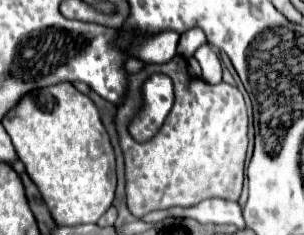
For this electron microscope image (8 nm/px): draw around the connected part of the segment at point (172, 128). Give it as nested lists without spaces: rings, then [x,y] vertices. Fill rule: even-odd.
[[[177,56],[167,64],[149,64],[140,72],[129,75],[127,96],[123,104],[117,106],[115,124],[125,154],[127,206],[137,218],[161,208],[191,207],[213,196],[239,200],[249,138],[245,100],[235,86],[225,82],[213,86],[203,80],[189,80],[183,56]],[[154,73],[167,74],[173,80],[175,104],[165,126],[157,132],[157,138],[139,144],[129,134],[128,125],[142,107],[141,86]]]

